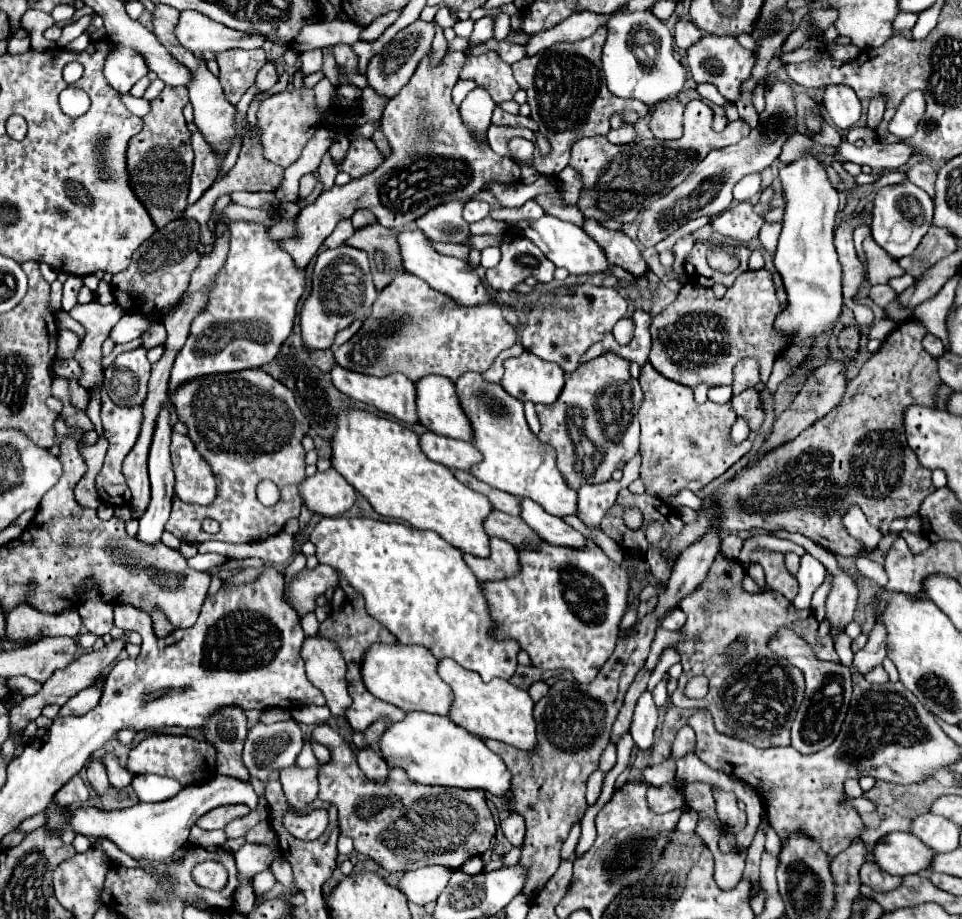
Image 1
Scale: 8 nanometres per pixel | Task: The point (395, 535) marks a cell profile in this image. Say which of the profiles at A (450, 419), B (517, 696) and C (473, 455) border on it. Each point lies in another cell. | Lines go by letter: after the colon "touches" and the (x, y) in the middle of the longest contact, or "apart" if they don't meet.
A: apart
B: touches (472, 670)
C: apart

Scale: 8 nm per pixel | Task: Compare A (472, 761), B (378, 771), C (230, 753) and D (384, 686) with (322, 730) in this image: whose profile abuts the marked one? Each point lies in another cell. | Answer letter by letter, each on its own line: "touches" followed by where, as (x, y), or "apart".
A: touches (435, 784)
B: touches (366, 775)
C: apart
D: apart

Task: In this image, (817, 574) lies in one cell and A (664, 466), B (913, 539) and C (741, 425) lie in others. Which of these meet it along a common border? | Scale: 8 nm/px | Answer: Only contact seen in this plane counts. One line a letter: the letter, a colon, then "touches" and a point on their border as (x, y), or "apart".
A: apart
B: apart
C: apart

